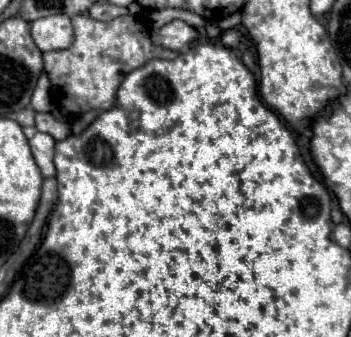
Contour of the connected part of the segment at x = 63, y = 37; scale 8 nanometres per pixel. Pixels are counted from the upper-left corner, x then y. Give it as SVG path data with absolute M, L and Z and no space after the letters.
M45 16L31 22L31 38L41 52L69 48L73 42L73 28L67 16Z

